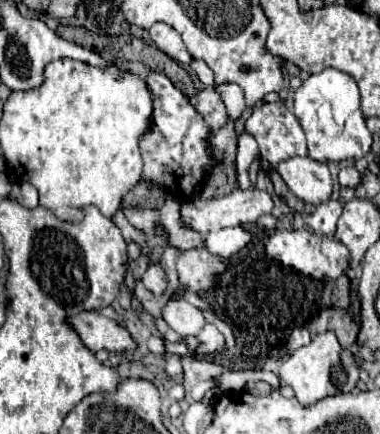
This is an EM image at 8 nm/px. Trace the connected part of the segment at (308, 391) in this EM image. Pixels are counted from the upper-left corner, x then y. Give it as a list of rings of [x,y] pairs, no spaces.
[[[327,331],[317,337],[307,347],[297,349],[283,365],[281,365],[281,381],[285,385],[291,385],[295,391],[297,401],[303,407],[311,407],[317,401],[325,399],[327,395],[339,395],[339,393],[351,393],[357,387],[359,381],[359,367],[351,355],[351,351],[343,349],[337,341],[337,337]]]

